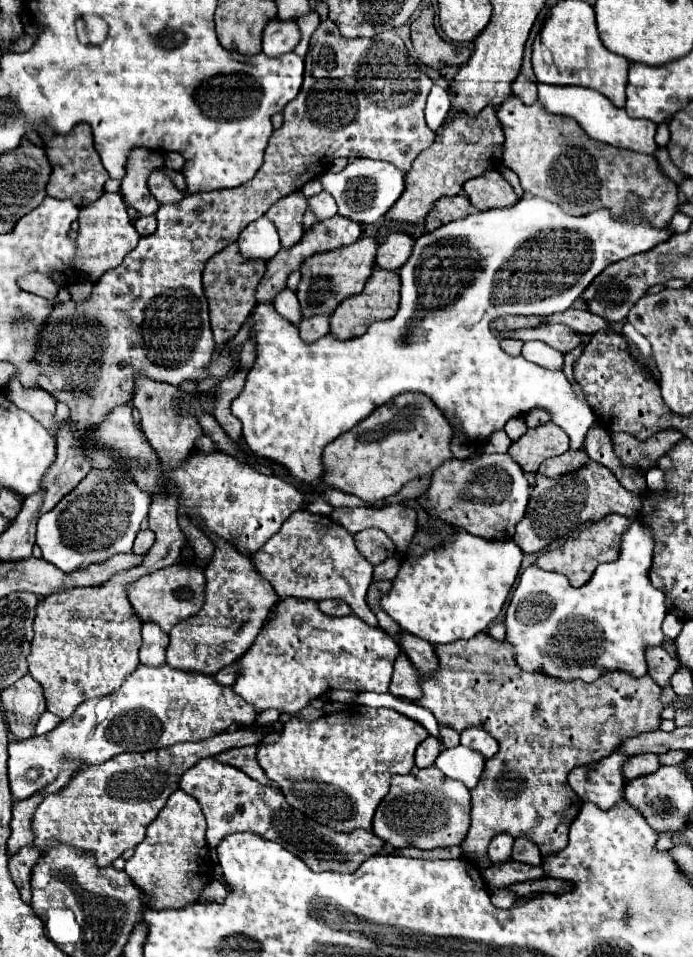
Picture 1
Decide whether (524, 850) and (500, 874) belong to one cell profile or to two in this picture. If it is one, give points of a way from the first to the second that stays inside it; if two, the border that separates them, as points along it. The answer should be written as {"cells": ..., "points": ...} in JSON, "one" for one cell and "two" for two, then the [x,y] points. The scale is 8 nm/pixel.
{"cells":"two","points":[[511,860],[519,861],[520,863],[531,865],[532,867],[542,864]]}

